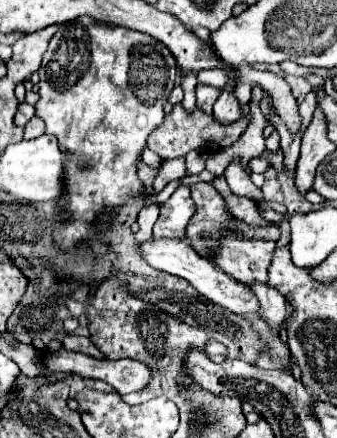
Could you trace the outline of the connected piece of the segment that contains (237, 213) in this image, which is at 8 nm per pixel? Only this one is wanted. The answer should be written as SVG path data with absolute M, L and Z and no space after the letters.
M216 176L212 180L212 186L220 192L222 200L224 200L224 208L226 212L234 218L234 220L240 220L248 226L268 226L268 224L274 224L274 222L268 222L262 218L260 210L258 210L258 204L246 196L236 196L232 194L232 190L228 188L226 184L226 178L224 176Z

